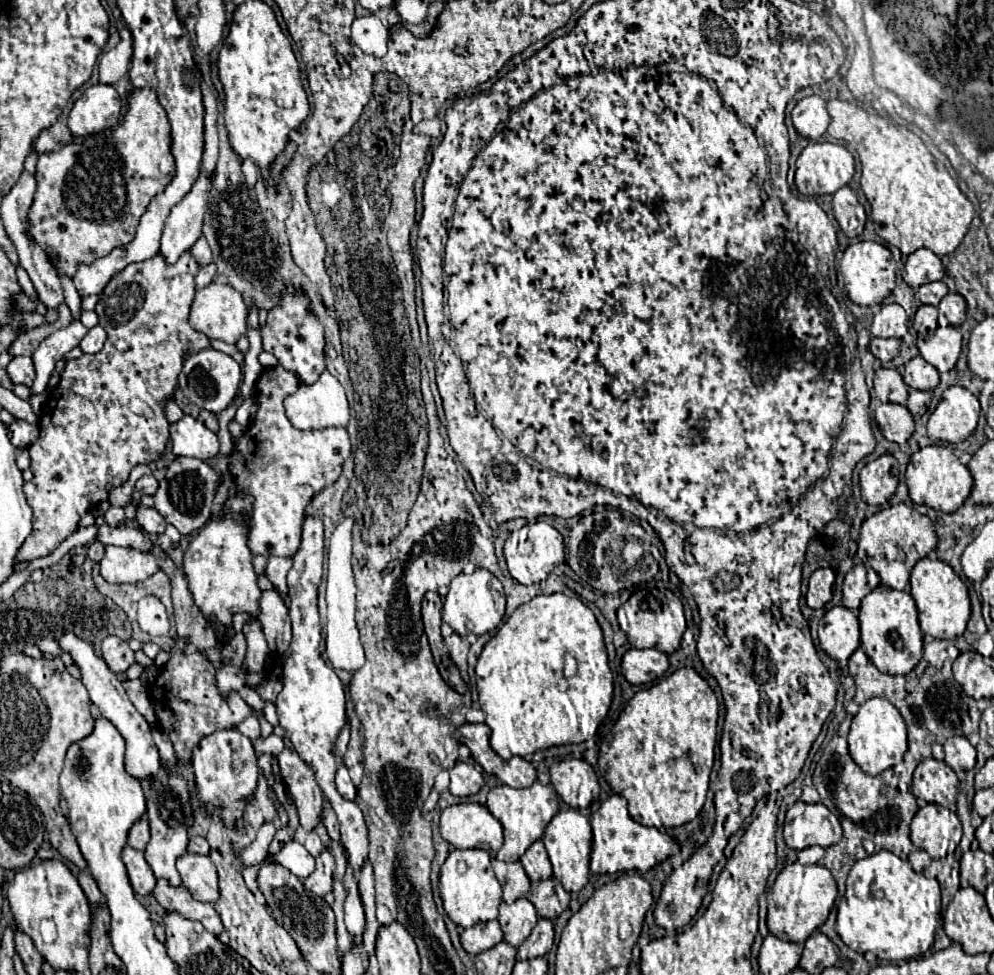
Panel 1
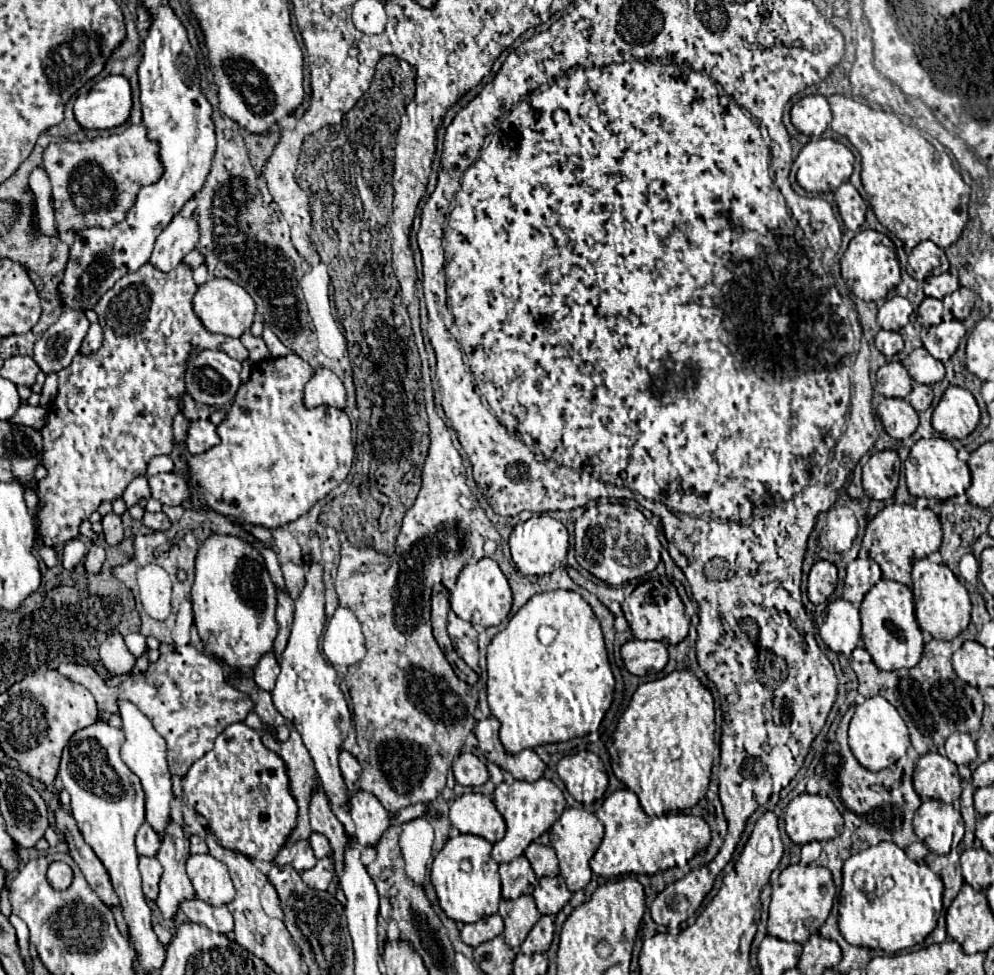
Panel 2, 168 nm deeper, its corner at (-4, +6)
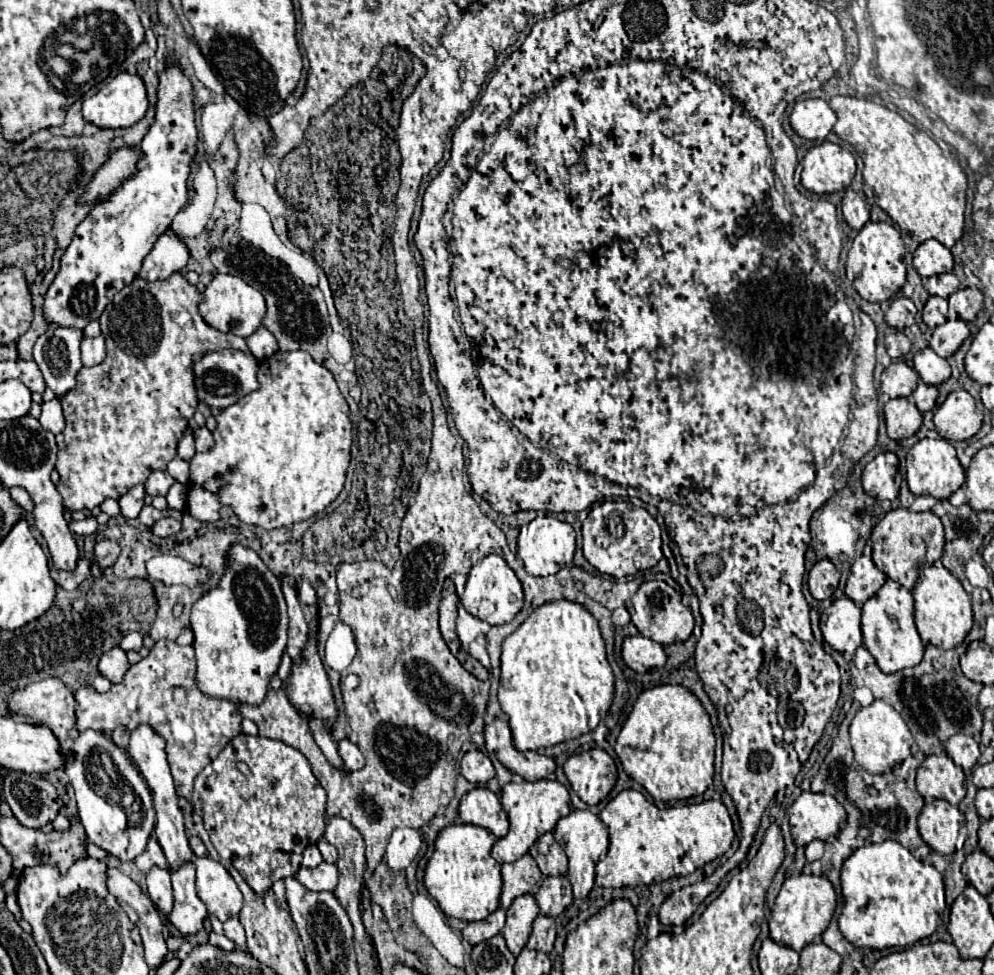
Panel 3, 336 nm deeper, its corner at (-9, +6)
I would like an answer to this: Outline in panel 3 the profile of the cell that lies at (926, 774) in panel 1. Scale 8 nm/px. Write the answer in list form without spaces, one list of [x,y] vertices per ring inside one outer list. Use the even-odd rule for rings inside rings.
[[[946,753],[930,755],[918,767],[916,789],[926,803],[944,799],[956,807],[966,795],[964,771]]]

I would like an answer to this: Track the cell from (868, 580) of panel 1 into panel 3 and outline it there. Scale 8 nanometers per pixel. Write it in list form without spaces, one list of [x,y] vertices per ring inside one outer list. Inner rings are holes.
[[[866,555],[858,557],[850,569],[850,577],[846,583],[846,595],[856,603],[866,603],[886,581],[886,575],[874,565],[874,561]]]

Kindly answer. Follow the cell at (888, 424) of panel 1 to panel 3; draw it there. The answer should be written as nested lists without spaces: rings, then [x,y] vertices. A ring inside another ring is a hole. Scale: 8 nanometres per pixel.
[[[906,397],[890,399],[884,405],[884,419],[886,419],[888,435],[896,441],[912,437],[922,425],[922,413],[912,403],[912,399]]]

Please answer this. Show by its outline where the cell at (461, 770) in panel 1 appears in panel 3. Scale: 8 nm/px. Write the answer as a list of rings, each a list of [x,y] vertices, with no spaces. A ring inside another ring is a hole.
[[[470,749],[462,761],[460,761],[460,773],[466,781],[474,785],[486,785],[490,779],[494,779],[494,767],[492,761],[478,749]]]

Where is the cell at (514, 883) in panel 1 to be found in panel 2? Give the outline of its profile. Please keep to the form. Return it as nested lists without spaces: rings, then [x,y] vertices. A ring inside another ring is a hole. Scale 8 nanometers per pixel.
[[[525,855],[499,865],[501,877],[501,895],[503,899],[517,899],[525,893],[533,893],[537,885],[537,877]]]

